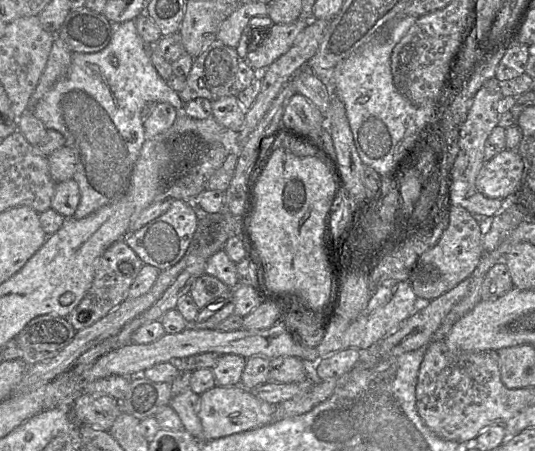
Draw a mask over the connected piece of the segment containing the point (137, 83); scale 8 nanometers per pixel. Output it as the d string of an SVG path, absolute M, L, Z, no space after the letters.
M133 19L121 23L115 29L113 29L109 44L101 51L95 53L72 53L71 63L65 76L62 77L47 93L45 93L33 108L27 110L31 111L33 115L44 124L46 129L53 129L61 133L65 138L65 146L71 148L76 155L77 163L73 179L78 183L79 186L80 201L74 215L72 216L73 218L82 219L92 214L102 206L116 202L130 189L135 163L139 157L142 145L147 139L143 126L143 119L141 117L141 111L148 102L169 103L177 110L181 108L184 110L185 106L185 102L181 99L179 94L173 90L157 73L150 60L147 44L144 43L142 38L137 33L135 19Z

